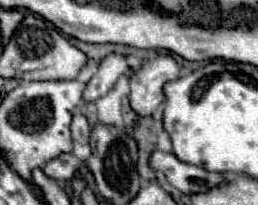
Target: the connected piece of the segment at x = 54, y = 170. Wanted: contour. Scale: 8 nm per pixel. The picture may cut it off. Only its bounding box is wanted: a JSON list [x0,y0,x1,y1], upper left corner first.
[42,154,80,184]

